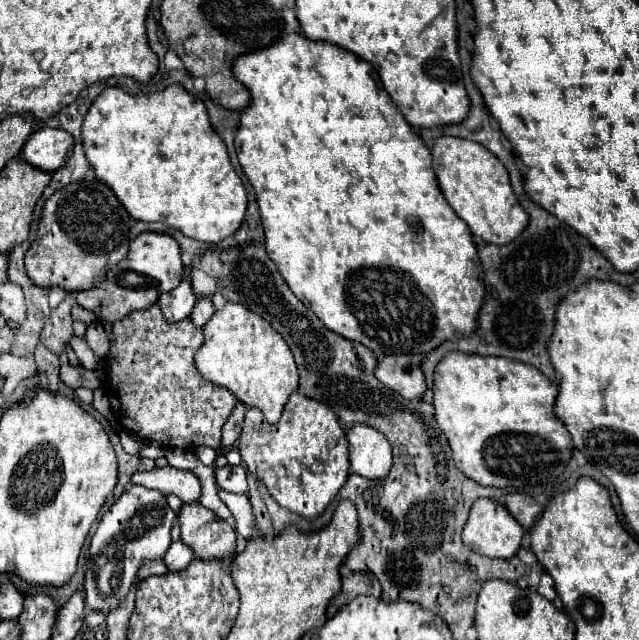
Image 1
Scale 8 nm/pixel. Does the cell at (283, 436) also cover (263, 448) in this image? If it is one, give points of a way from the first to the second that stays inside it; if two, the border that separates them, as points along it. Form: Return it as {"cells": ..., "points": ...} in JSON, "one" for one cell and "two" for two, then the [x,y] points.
{"cells":"one","points":[[269,457]]}

